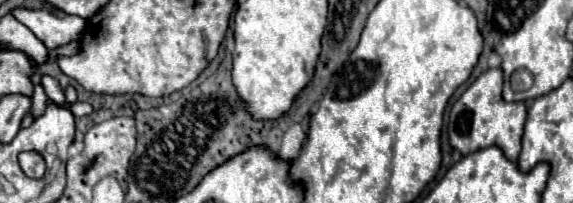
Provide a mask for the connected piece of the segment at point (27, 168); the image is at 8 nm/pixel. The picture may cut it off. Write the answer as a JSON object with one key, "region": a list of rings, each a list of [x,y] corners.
{"region":[[[22,152],[18,154],[18,162],[24,174],[30,178],[42,178],[42,174],[46,172],[46,162],[38,152]]]}

